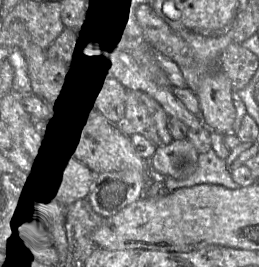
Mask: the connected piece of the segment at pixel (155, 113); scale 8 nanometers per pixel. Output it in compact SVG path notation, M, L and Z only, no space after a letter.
M128 89L126 91L125 115L116 127L128 136L141 134L156 146L173 141L168 130L170 116L149 94Z

